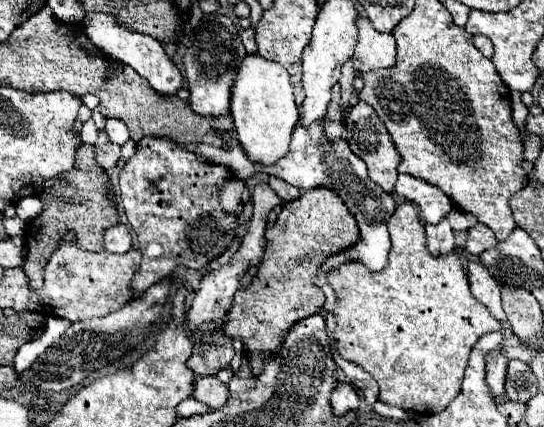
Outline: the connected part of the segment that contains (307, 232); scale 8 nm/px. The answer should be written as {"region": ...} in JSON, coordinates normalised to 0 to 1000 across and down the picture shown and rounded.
{"region":[[[575,443],[553,447],[553,461],[535,475],[520,475],[506,527],[487,541],[487,560],[491,574],[472,639],[461,663],[432,691],[421,752],[414,756],[417,789],[447,794],[469,878],[483,869],[483,831],[513,822],[520,785],[535,761],[594,724],[597,691],[579,667],[586,625],[608,597],[649,578],[664,550],[649,504],[612,447]]]}

